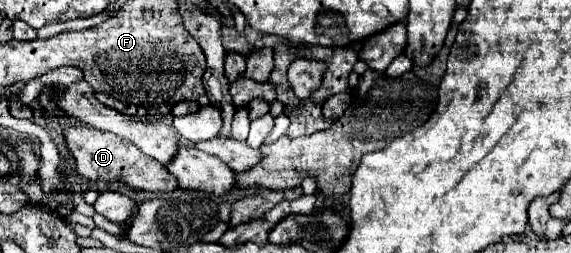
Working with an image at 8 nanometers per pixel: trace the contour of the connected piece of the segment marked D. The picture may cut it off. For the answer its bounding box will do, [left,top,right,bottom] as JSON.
[64,124,178,192]

